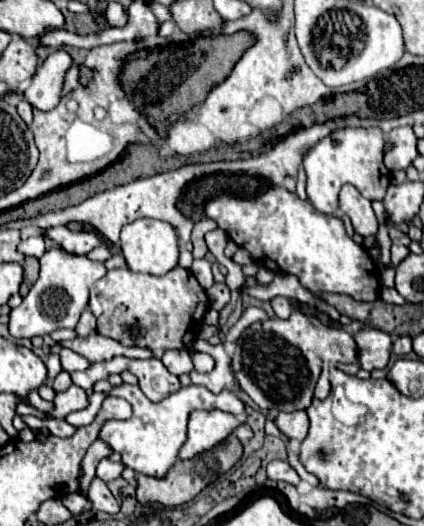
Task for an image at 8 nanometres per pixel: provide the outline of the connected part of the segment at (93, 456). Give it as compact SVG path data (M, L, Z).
M95 439L93 445L87 449L85 453L85 459L83 459L83 475L81 475L81 491L89 489L89 483L93 481L95 477L95 467L97 463L103 459L103 457L109 457L113 453L113 449L103 441L103 439Z

